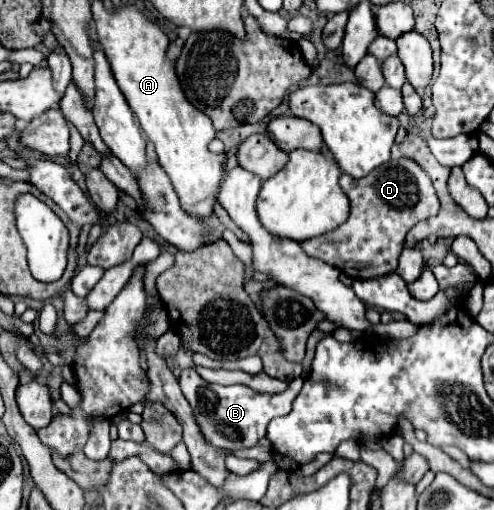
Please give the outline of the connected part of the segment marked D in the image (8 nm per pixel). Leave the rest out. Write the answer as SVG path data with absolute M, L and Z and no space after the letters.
M399 159L387 161L363 179L343 175L339 185L351 201L349 219L325 235L301 241L303 251L337 267L351 279L373 279L393 273L407 231L419 221L433 217L439 209L431 179L415 161Z

